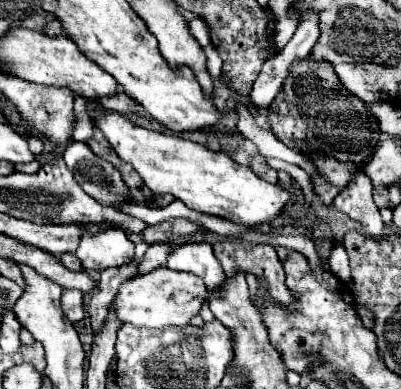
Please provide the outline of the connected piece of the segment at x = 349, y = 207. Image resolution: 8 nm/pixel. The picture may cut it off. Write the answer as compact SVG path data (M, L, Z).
M364 171L356 173L350 183L333 200L334 207L359 222L365 234L382 237L382 219L373 200L373 185Z

